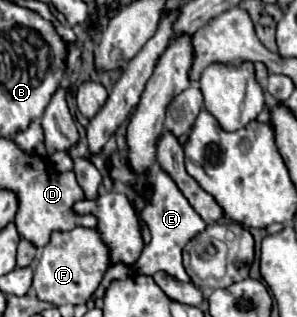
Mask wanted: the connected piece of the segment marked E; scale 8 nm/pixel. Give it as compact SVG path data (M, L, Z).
M156 166L156 192L154 192L154 206L146 206L140 212L142 220L146 220L150 232L152 232L152 240L148 246L144 246L142 256L138 258L138 272L140 274L154 274L158 270L168 272L172 276L176 276L182 282L190 282L190 276L184 270L182 264L182 250L188 244L188 240L192 240L196 234L200 234L206 228L206 222L200 218L200 214L188 204L188 200L184 198L184 194L178 190L178 186L174 184L174 180L168 176L168 172L164 172L160 166Z

